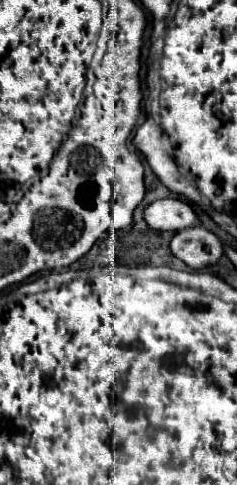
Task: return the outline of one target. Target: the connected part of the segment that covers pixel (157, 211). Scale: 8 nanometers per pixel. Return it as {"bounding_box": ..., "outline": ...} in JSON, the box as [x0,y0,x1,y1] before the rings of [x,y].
{"bounding_box":[144,199,196,231],"outline":[[[160,199],[144,209],[144,221],[156,231],[180,231],[196,223],[196,213],[186,201]]]}

